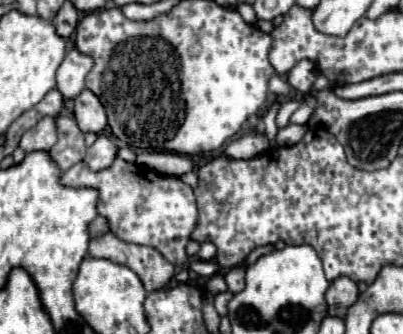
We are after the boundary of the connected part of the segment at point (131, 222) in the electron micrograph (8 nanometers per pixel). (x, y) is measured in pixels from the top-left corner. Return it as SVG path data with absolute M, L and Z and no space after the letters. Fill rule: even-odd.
M119 157L113 161L111 167L97 173L89 171L85 163L75 163L59 179L61 185L67 187L97 189L97 213L109 221L111 233L117 235L121 241L153 247L177 267L187 263L185 245L189 243L189 235L197 223L197 207L193 189L183 181L157 175L155 171L149 171L149 167L141 169L139 165L125 163Z

